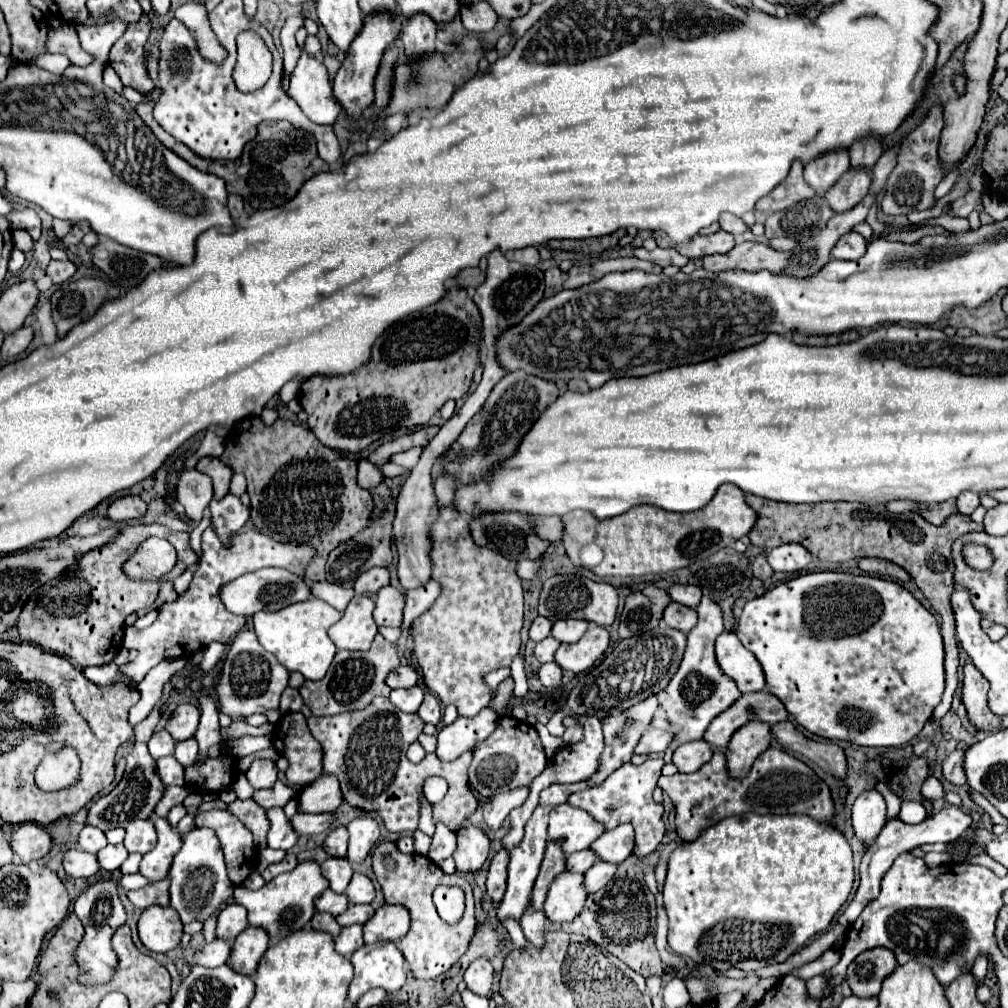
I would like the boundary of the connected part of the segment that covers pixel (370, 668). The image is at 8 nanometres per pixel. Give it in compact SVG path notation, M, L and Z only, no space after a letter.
M376 634L372 648L366 652L352 652L352 650L338 650L334 656L332 666L328 668L322 680L306 680L300 688L304 704L310 708L314 716L332 716L348 710L362 710L366 708L376 696L388 696L390 688L384 682L388 672L400 666L398 644L386 642L380 634Z

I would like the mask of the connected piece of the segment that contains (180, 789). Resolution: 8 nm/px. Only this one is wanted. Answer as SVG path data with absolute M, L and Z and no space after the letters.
M166 786L166 792L154 810L156 816L166 816L168 810L176 804L182 804L186 796L188 796L188 792L184 792L184 786Z

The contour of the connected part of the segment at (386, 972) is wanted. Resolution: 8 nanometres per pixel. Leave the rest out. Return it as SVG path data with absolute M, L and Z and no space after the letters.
M394 942L364 944L350 960L354 964L354 980L348 990L352 1004L372 988L384 988L392 994L408 980L406 960Z

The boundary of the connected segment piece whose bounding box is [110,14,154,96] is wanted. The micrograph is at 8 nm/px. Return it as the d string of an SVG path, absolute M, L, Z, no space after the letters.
M144 14L136 24L128 24L126 34L110 50L110 66L120 76L122 84L148 96L154 90L154 82L146 70L144 44L150 34L150 20Z

